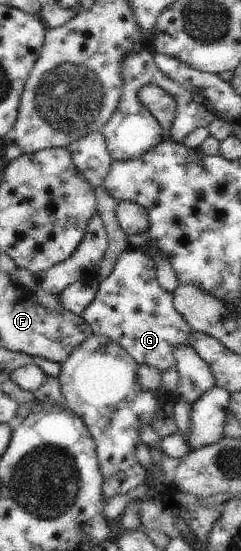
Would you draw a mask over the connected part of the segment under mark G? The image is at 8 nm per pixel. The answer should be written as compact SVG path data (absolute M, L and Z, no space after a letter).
M129 244L118 257L112 273L101 281L94 301L81 316L94 335L106 336L118 343L139 366L150 365L166 373L176 365L174 351L187 344L193 331L176 311L172 293L158 283L154 269L150 255Z

